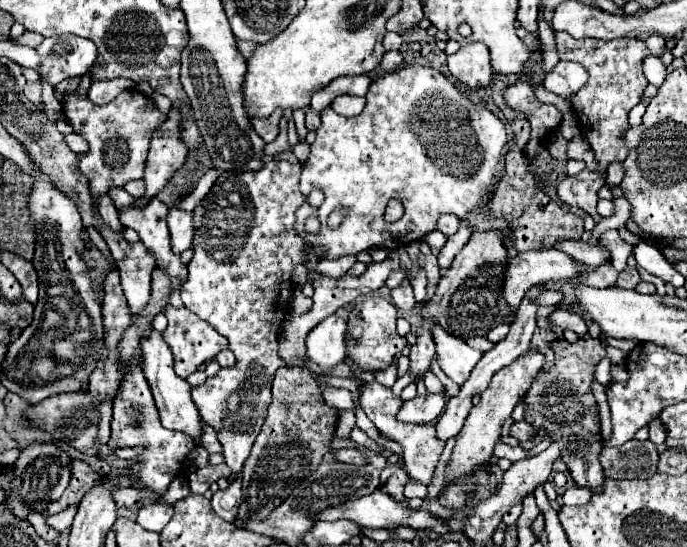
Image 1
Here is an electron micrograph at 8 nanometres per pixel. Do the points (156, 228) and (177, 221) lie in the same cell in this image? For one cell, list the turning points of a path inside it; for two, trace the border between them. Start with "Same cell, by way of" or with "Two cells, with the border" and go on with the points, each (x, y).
Two cells, with the border (171, 208), (170, 213), (167, 217), (167, 225), (171, 234), (172, 248), (178, 254), (181, 254)

